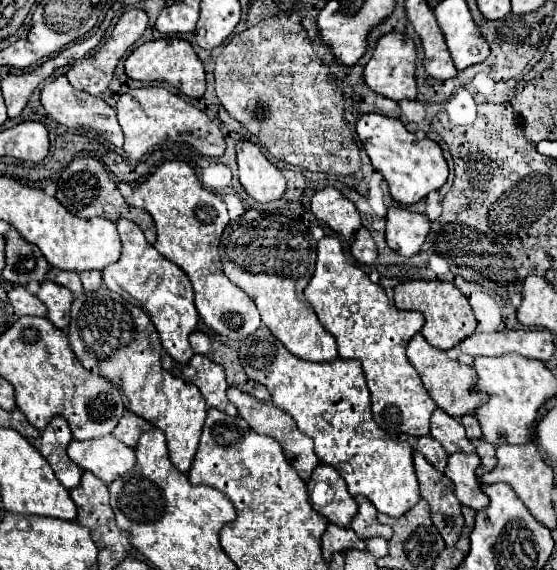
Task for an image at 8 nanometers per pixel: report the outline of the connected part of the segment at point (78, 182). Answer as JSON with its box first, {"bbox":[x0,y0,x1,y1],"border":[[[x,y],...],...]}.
{"bbox":[57,157,155,245],"border":[[[77,157],[65,167],[65,171],[57,179],[57,201],[63,207],[67,207],[67,211],[71,211],[73,215],[83,217],[83,219],[105,217],[105,219],[117,221],[117,219],[125,217],[141,227],[141,231],[145,233],[145,237],[151,245],[155,243],[155,223],[153,223],[151,215],[145,213],[143,209],[135,209],[135,207],[127,205],[127,201],[123,199],[123,195],[115,187],[111,175],[107,173],[105,165],[93,157]]]}

